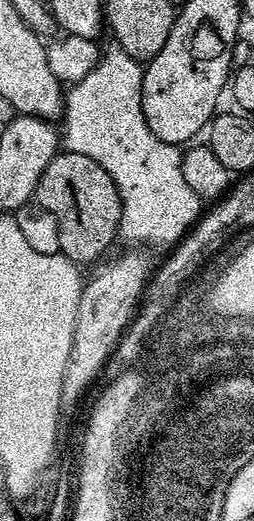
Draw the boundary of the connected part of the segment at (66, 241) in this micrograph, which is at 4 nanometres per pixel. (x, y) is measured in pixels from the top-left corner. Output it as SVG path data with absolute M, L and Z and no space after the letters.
M70 151L56 152L55 158L41 171L41 179L35 188L34 200L55 220L55 233L59 236L58 252L80 267L90 261L98 262L103 252L120 236L123 223L123 201L117 187L101 167L93 163L89 155Z

